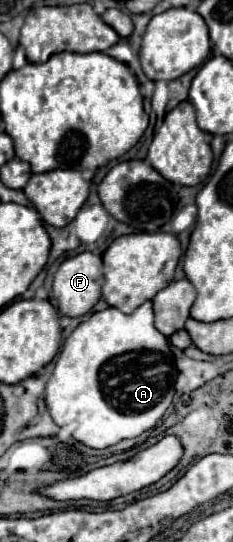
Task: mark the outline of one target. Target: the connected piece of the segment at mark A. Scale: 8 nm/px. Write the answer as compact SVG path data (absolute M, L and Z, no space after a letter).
M150 302L142 304L132 314L124 314L118 308L106 308L102 312L94 312L66 338L56 358L54 372L46 384L46 406L58 426L70 428L72 438L88 448L108 448L120 440L136 438L144 430L156 426L172 404L174 374L174 356L168 338L154 328Z

